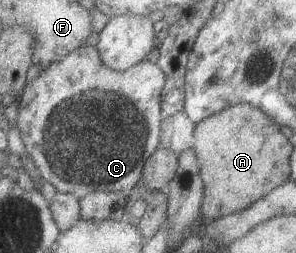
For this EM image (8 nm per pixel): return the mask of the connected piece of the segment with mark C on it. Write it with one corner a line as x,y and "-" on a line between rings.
96,45
82,46
70,53
65,60
56,61
54,65
50,65
50,69
43,69
39,72
39,76
28,83
22,99
19,101
18,109
18,126
21,129
24,143
26,143
26,154
33,160
43,181
53,184
57,192
76,194
81,200
83,197
89,196
91,193
98,192
122,192
127,198
132,197
134,188
145,171
146,162
149,157
158,151
161,146
162,123
165,119
163,113
163,96
165,91
167,75
157,63
148,60
134,65
133,68
124,72
116,71
105,61
102,61
100,50

